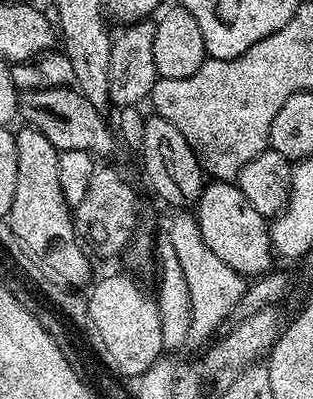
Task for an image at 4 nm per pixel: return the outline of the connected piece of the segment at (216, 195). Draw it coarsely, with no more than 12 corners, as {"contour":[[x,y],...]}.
{"contour":[[236,184],[195,206],[203,243],[246,279],[272,270],[270,222]]}

